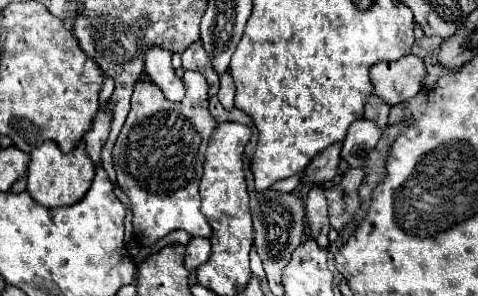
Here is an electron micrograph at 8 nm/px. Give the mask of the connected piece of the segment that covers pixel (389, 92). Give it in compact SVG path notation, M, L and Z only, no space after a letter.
M406 55L398 61L376 63L370 71L370 81L374 87L372 95L394 107L414 97L422 89L424 75L424 63L416 55Z

